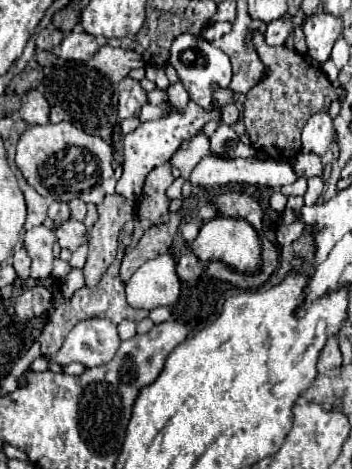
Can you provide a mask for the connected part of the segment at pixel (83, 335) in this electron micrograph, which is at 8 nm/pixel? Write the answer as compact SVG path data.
M86 319L80 321L66 337L62 349L54 357L38 357L30 363L34 371L46 371L48 363L66 365L72 361L84 367L98 367L110 363L120 347L116 325L108 319Z

